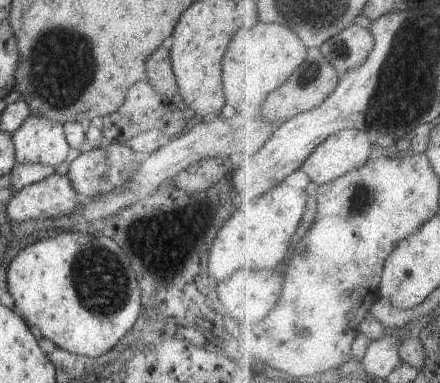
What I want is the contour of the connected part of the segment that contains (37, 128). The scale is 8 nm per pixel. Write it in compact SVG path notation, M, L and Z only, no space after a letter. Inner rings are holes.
M31 115L11 134L17 164L58 167L70 152L62 123Z

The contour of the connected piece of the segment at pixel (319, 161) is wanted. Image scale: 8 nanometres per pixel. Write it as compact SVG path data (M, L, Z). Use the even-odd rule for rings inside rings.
M347 129L330 136L306 162L302 171L320 186L335 182L367 166L375 148L376 144L372 144L368 133Z

